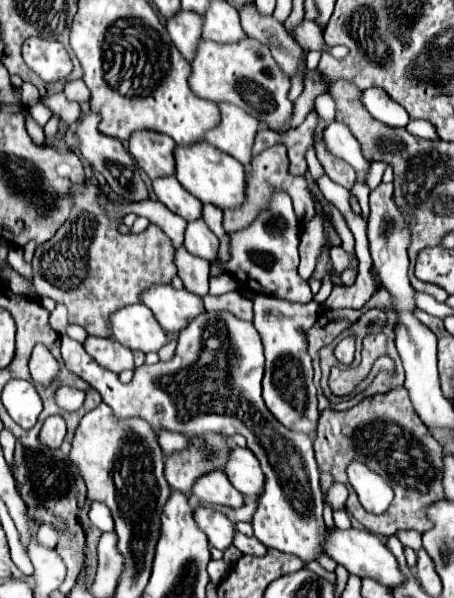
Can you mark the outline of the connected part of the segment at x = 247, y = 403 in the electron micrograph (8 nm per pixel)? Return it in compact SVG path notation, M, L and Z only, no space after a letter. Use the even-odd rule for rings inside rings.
M205 311L197 315L185 329L179 331L177 351L169 361L155 365L143 365L135 369L131 383L121 383L117 375L91 359L79 341L69 337L61 339L61 355L65 367L85 379L93 389L99 391L103 403L107 403L117 419L141 417L145 419L155 435L161 431L175 431L185 437L203 437L207 433L243 435L247 447L259 459L265 473L265 487L257 499L253 513L255 537L277 551L295 555L299 559L313 561L321 555L321 539L325 523L321 505L311 505L313 513L301 519L297 517L297 487L319 487L319 467L313 453L313 437L301 431L283 427L265 407L261 397L263 377L263 343L251 321L241 321L229 311ZM189 369L207 371L221 369L227 385L189 383Z

